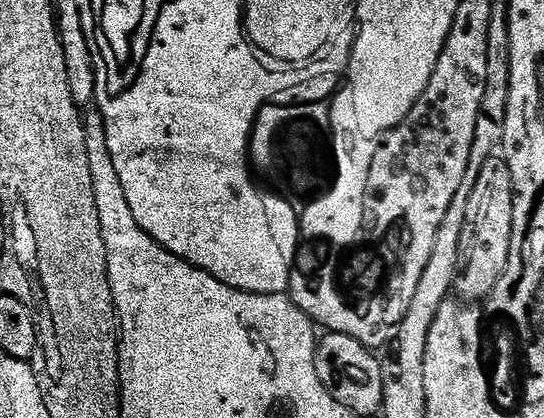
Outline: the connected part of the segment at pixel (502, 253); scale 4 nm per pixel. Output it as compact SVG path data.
M504 158L488 159L480 170L475 189L467 203L467 217L461 234L462 265L454 283L456 296L467 303L479 303L492 295L499 277L509 263L513 243L514 183Z

